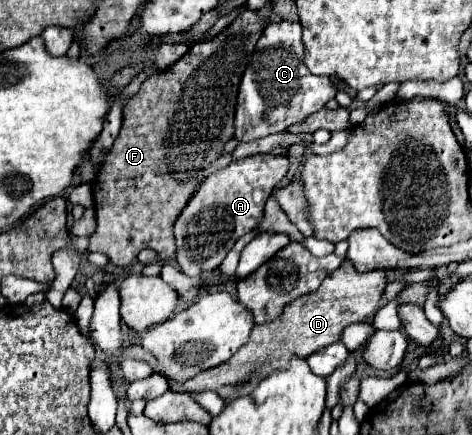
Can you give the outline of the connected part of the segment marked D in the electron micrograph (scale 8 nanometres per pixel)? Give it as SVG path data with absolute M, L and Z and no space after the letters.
M344 259L344 263L336 271L332 271L316 291L302 295L300 299L294 299L292 303L288 303L282 309L278 319L262 323L262 325L254 325L248 337L248 343L240 347L232 355L230 361L218 367L206 369L186 383L170 383L170 389L180 391L180 393L216 391L226 403L242 395L248 395L260 383L260 379L270 375L270 371L286 367L292 355L308 357L316 353L318 349L340 341L342 331L348 325L374 319L384 299L384 287L386 287L388 275L390 275L390 269L374 269L374 271L358 273L352 261Z

